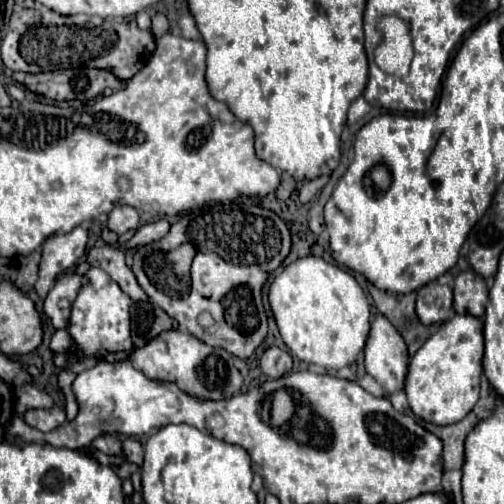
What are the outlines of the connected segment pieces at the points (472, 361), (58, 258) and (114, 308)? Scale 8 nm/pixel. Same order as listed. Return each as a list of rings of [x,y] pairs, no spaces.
[[[455,314],[411,358],[405,392],[411,410],[433,424],[463,420],[479,400],[483,360],[483,322],[471,314]]]
[[[77,226],[67,234],[49,236],[41,248],[41,262],[39,262],[39,280],[35,290],[41,298],[47,296],[55,280],[61,272],[71,270],[77,260],[85,254],[87,248],[87,232]]]
[[[91,268],[87,276],[89,276],[89,284],[79,290],[71,306],[71,318],[67,326],[67,330],[71,328],[69,334],[75,342],[75,348],[81,348],[85,356],[97,354],[107,362],[125,360],[131,356],[133,350],[131,336],[129,336],[131,298],[127,294],[113,294],[113,288],[105,288],[105,272],[101,268]]]

